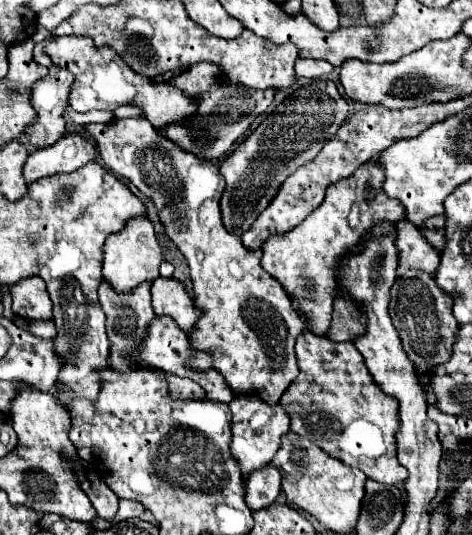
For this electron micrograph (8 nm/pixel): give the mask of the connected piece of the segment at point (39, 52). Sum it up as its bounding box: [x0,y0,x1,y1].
[33,36,55,67]

